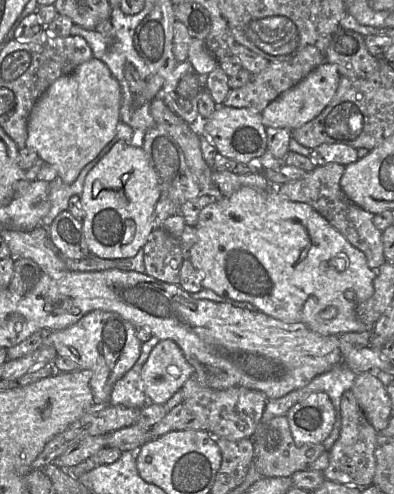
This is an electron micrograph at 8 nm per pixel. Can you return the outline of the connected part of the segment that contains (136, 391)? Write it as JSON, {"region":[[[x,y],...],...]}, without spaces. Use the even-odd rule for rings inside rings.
{"region":[[[152,336],[147,342],[142,343],[141,353],[136,363],[113,385],[110,404],[142,409],[149,403],[141,386],[140,373],[151,350],[159,341],[156,336]]]}

